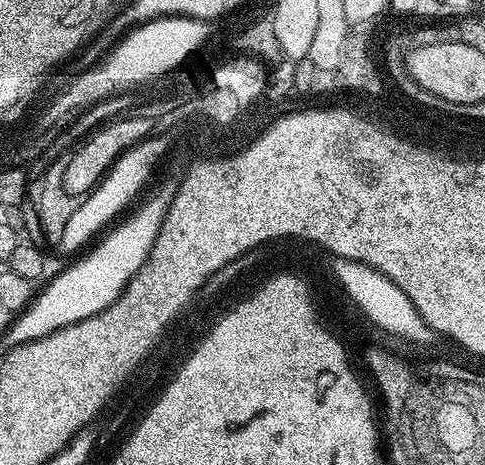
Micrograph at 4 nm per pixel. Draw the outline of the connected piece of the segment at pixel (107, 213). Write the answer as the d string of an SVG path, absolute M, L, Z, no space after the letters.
M167 131L156 132L119 156L118 161L103 176L102 182L87 196L81 209L70 215L68 224L62 230L61 241L57 245L60 254L68 255L67 253L79 250L101 227L106 228L117 217L115 215L119 214L134 199L170 145L170 149L172 148L173 137L171 139L169 134L172 137L172 134Z

